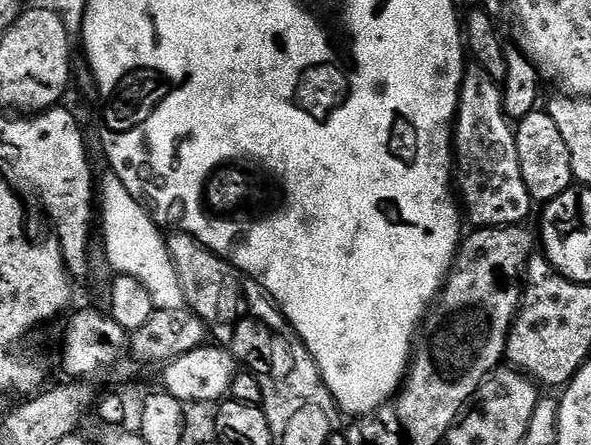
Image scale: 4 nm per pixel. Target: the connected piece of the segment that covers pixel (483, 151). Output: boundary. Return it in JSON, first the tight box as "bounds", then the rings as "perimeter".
{"bounds":[453,62,533,229],"perimeter":[[[474,62],[466,65],[459,87],[459,109],[453,125],[453,184],[466,219],[468,216],[476,229],[522,225],[533,207],[521,174],[521,158],[517,158],[513,124],[503,113],[500,85]]]}

